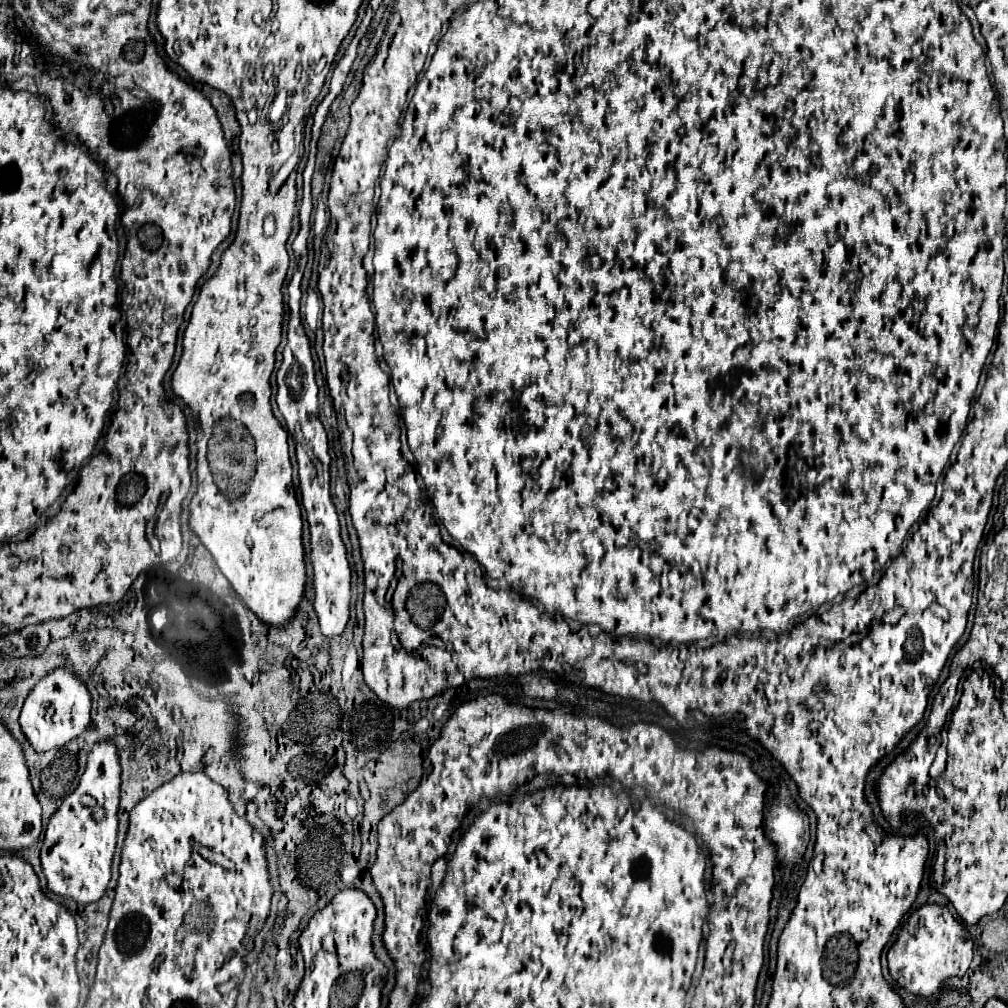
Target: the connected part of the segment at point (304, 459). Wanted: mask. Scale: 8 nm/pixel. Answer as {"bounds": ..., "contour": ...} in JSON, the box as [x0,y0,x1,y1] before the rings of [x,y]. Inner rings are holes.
{"bounds":[276,299,350,637],"contour":[[[288,299],[288,311],[290,311],[290,321],[288,321],[288,343],[282,351],[282,365],[278,369],[276,375],[276,383],[278,383],[278,395],[276,395],[276,403],[278,409],[286,421],[286,429],[292,435],[294,443],[299,444],[300,449],[296,450],[296,458],[298,462],[298,477],[300,477],[300,491],[302,491],[302,505],[306,509],[306,521],[310,525],[310,563],[312,563],[312,583],[314,583],[314,613],[318,617],[320,629],[326,637],[334,637],[340,635],[348,623],[348,603],[350,603],[350,567],[348,567],[348,559],[346,559],[346,547],[340,539],[340,523],[338,523],[338,515],[336,515],[336,507],[330,499],[330,475],[328,475],[328,467],[330,467],[330,455],[328,455],[328,437],[326,431],[320,423],[320,419],[316,417],[316,409],[318,409],[318,385],[314,381],[314,361],[310,355],[310,343],[308,337],[304,333],[304,327],[300,323],[300,299]]]}

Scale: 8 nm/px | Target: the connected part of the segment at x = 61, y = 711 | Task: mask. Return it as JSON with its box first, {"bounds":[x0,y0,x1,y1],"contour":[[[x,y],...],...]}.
{"bounds":[20,665,92,751],"contour":[[[60,665],[40,679],[28,693],[20,713],[20,727],[36,751],[48,751],[68,743],[76,733],[86,731],[90,725],[90,705],[92,695],[86,689],[86,683],[70,667]]]}

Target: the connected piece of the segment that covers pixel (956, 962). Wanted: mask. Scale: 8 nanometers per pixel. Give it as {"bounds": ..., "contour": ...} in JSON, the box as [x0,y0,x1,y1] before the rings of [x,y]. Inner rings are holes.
{"bounds":[888,905,972,997],"contour":[[[926,905],[914,911],[900,927],[894,945],[888,951],[888,967],[892,979],[914,995],[928,997],[948,977],[962,977],[972,961],[972,937],[966,927],[940,905]]]}

